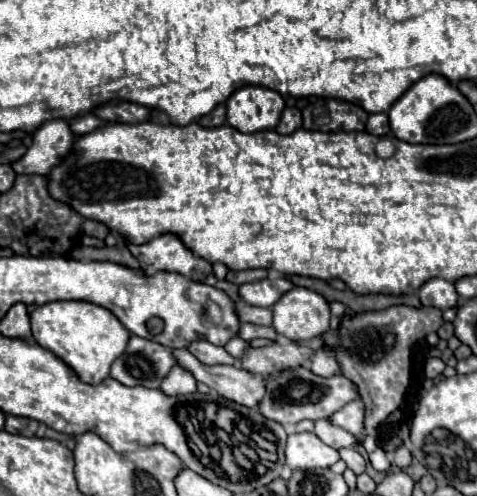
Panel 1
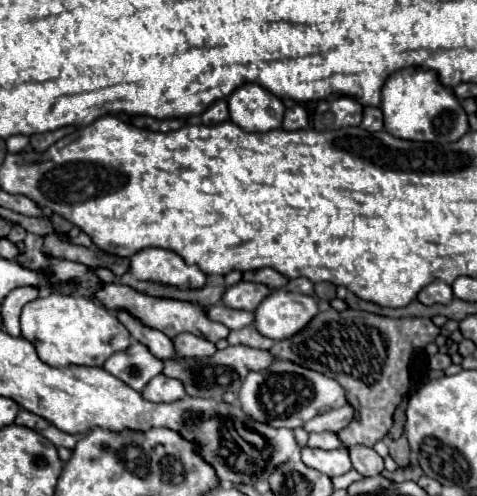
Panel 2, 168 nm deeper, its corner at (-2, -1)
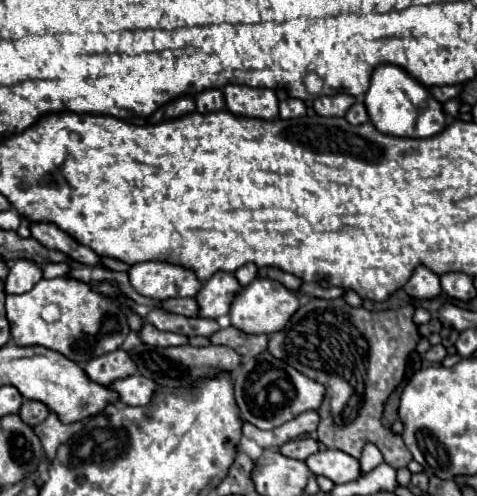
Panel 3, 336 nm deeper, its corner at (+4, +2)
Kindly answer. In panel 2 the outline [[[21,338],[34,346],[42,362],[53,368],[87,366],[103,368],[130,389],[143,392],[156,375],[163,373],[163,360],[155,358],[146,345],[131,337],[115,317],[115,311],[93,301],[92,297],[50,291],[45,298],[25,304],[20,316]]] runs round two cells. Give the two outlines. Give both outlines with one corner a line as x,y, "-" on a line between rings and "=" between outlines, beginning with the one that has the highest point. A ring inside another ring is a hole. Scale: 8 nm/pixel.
50,291
45,298
25,304
20,316
21,338
34,346
42,362
53,368
87,366
103,368
110,355
128,350
131,337
127,328
115,317
115,311
93,301
92,297
66,295
=
133,340
128,350
110,355
103,369
130,389
143,392
156,375
163,373
163,360
155,358
146,345

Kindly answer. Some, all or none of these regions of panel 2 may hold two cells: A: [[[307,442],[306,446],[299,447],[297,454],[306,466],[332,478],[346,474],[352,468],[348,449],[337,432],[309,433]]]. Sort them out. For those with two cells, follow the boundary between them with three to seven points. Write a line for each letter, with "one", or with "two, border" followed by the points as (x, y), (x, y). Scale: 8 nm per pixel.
A: two, border (307, 445), (322, 449), (333, 449), (343, 446)

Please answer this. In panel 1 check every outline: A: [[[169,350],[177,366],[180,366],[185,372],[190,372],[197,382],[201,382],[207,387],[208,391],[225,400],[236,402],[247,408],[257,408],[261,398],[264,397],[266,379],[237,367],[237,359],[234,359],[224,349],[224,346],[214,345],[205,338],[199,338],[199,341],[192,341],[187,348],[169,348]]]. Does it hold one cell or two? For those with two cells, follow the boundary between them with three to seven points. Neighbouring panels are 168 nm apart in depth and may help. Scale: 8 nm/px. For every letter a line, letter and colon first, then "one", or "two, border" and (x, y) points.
A: two, border (187, 347), (189, 352), (205, 364), (236, 364)

